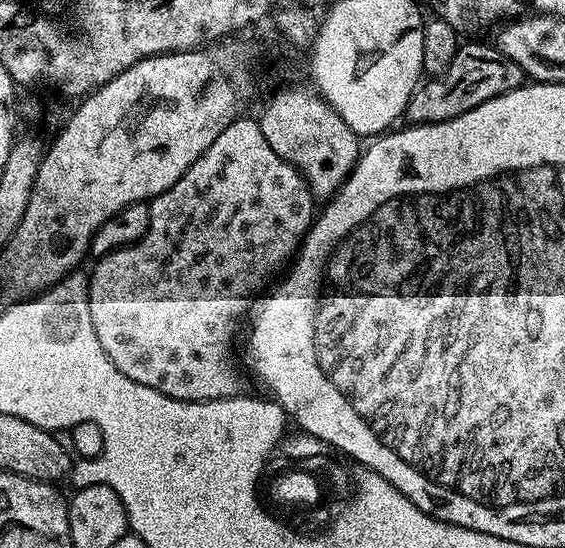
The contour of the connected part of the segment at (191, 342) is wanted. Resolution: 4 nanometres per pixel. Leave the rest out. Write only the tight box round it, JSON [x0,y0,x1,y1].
[89,118,316,402]

